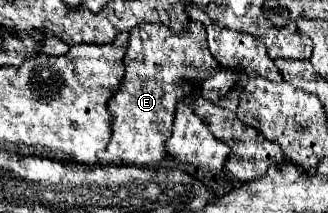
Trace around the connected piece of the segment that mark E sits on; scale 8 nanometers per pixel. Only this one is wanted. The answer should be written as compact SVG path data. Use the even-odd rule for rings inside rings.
M190 21L188 37L172 33L172 29L162 23L142 23L130 31L124 65L124 83L108 105L108 111L112 111L114 117L112 139L99 159L108 163L158 165L166 157L166 139L172 133L176 103L186 91L196 91L196 87L200 87L200 83L216 71L218 61L208 51L202 23Z

